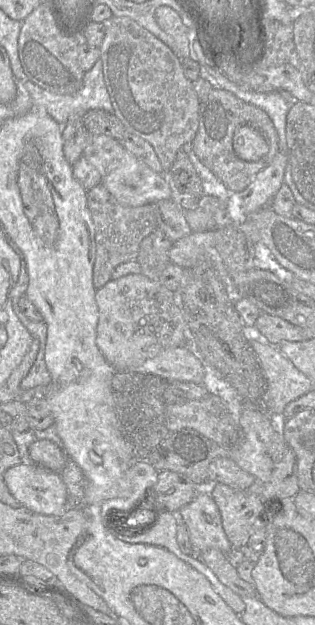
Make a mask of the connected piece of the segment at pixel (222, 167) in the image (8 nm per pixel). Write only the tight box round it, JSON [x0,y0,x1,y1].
[191,88,278,193]

